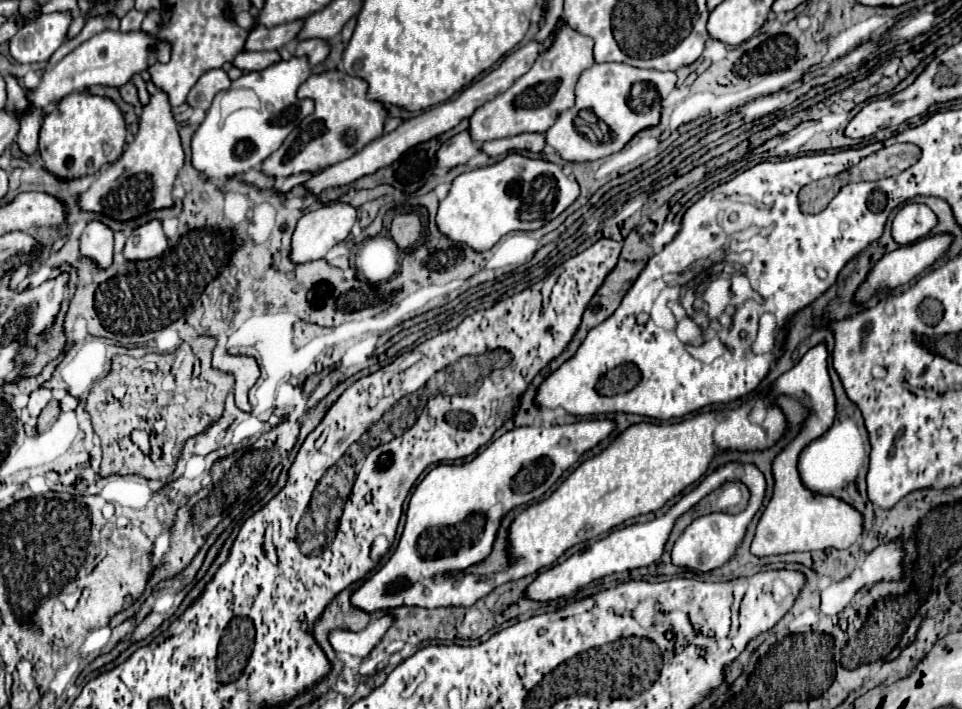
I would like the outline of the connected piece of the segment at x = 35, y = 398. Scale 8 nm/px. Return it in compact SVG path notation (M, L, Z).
M38 388L30 394L30 402L28 402L28 412L32 418L38 418L38 414L44 410L44 406L52 400L52 392L48 388Z

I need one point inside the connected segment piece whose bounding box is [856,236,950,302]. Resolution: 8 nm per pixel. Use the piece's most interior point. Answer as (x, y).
(896, 268)

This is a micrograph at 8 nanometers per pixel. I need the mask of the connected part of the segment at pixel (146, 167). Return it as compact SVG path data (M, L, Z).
M148 82L150 102L142 106L142 114L138 120L138 134L106 172L102 172L86 190L86 196L80 196L80 208L90 212L104 212L104 216L112 216L118 220L130 220L144 210L170 208L172 200L172 184L176 174L184 164L184 150L180 144L178 124L172 114L172 106L168 102L168 94L164 90L156 90L152 82Z

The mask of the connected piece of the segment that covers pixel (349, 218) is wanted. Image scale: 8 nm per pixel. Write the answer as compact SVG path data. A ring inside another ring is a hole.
M332 202L328 206L322 206L318 210L312 210L312 212L304 214L298 220L296 230L294 230L294 236L292 236L290 260L296 262L296 264L304 264L304 262L326 258L328 250L334 248L338 242L342 242L350 234L356 218L358 218L356 208L350 206L350 204L342 204L342 202Z

